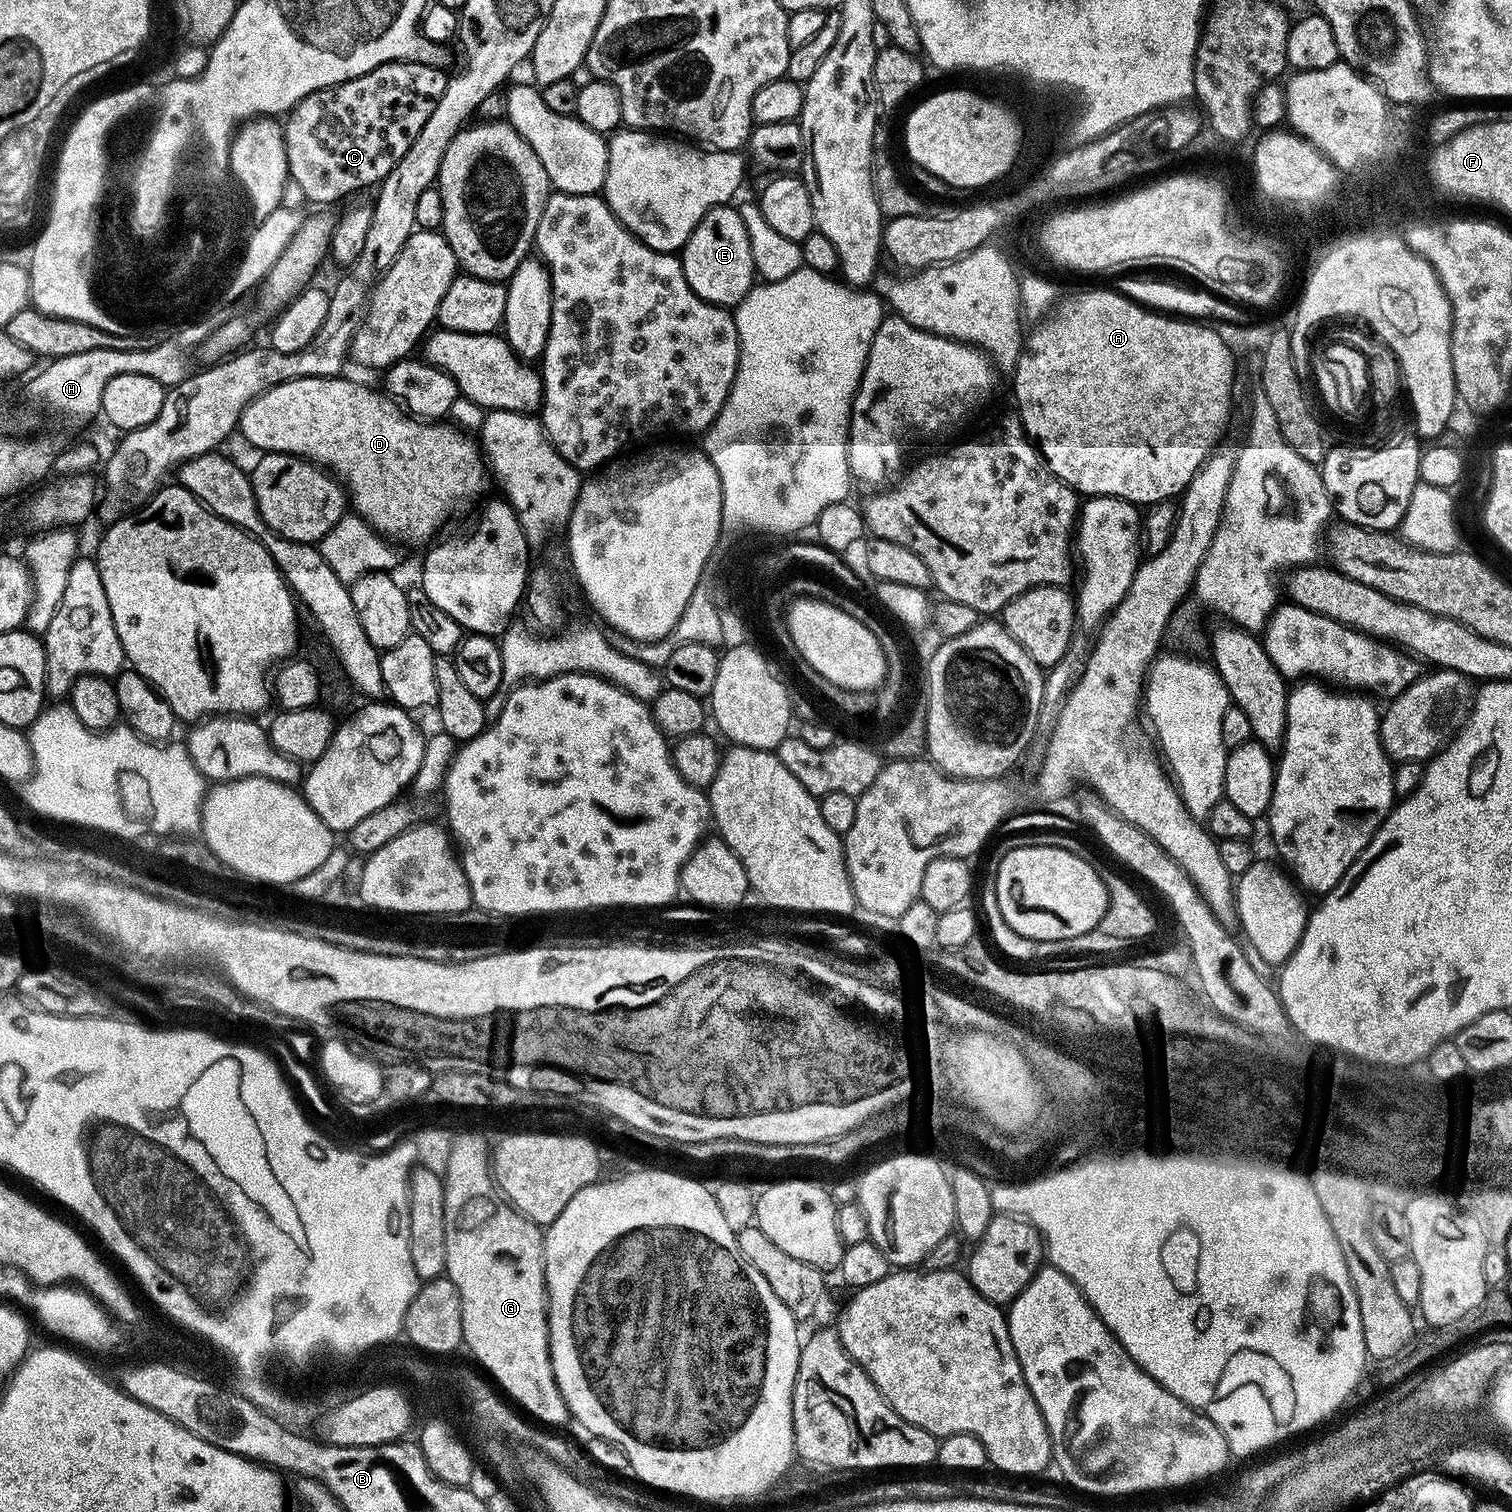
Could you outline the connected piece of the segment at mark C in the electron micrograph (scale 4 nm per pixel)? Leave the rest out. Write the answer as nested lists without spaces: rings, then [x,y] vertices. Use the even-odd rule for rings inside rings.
[[[398,60],[333,88],[306,94],[306,98],[298,101],[287,113],[282,124],[291,183],[302,188],[309,205],[320,204],[316,206],[328,206],[324,204],[332,204],[358,188],[379,185],[386,174],[394,170],[402,154],[410,150],[414,138],[418,138],[418,130],[422,130],[426,118],[434,114],[434,106],[438,106],[438,98],[442,98],[442,90],[446,90],[447,85],[448,76],[441,69]]]

